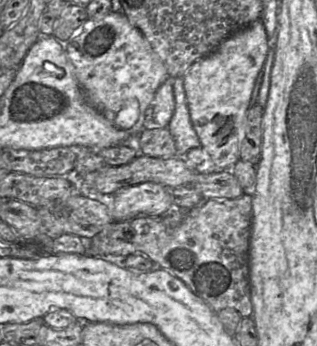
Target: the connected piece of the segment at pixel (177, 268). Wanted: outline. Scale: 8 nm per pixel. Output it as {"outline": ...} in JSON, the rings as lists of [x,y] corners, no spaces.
{"outline":[[[244,193],[229,200],[204,200],[186,214],[182,223],[169,229],[161,218],[138,216],[123,222],[113,221],[91,239],[85,239],[93,256],[139,254],[148,257],[159,268],[182,280],[216,313],[226,308],[235,309],[243,318],[253,314],[249,283],[249,243],[252,224],[252,197]]]}

